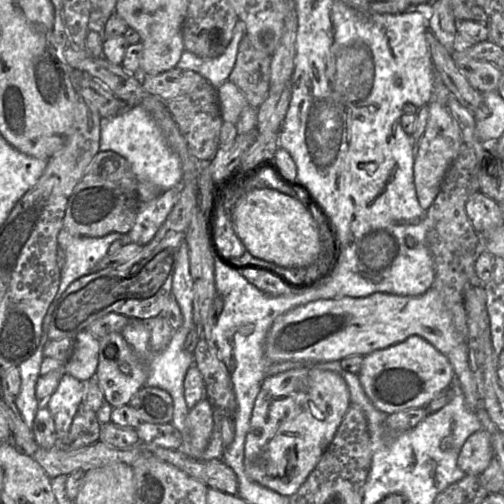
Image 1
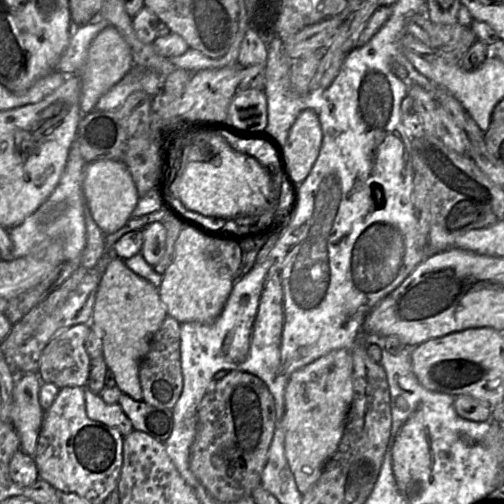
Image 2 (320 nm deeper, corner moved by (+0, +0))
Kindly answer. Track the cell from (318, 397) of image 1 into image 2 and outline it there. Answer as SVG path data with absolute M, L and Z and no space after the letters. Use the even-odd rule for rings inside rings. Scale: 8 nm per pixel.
M352 348L331 351L291 375L285 390L285 456L302 495L318 481L325 463L336 452L344 433L352 399Z

